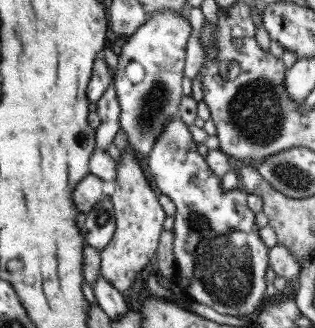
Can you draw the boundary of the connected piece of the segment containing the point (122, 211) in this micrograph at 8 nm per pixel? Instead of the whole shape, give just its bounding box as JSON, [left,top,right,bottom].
[100,152,166,292]

